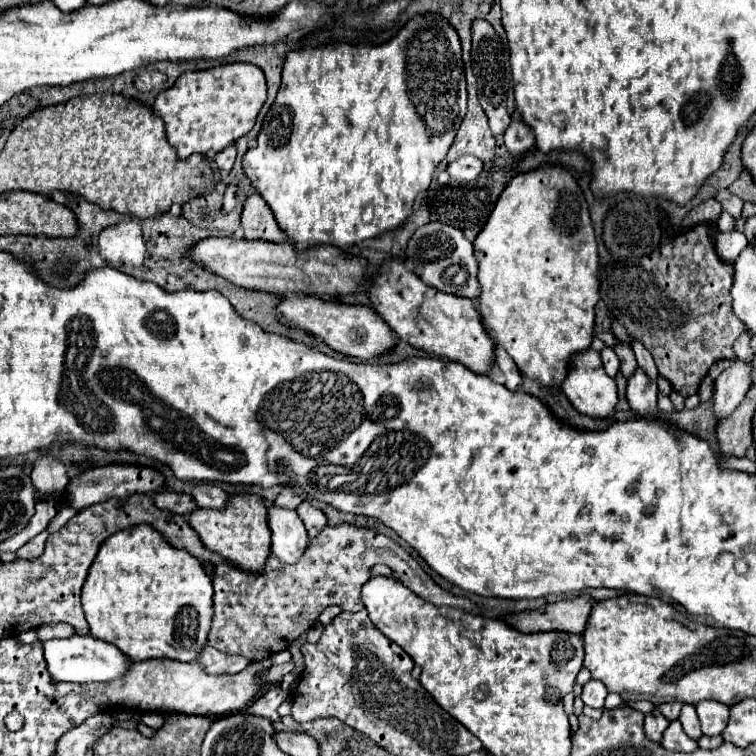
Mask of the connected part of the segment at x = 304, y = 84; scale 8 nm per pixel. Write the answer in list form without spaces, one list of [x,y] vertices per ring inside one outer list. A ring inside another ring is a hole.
[[[418,14],[410,18],[390,40],[382,44],[356,44],[356,42],[330,42],[318,48],[300,48],[286,52],[284,68],[282,68],[282,86],[274,104],[270,106],[262,130],[258,134],[258,144],[244,154],[242,168],[250,178],[252,186],[264,196],[268,206],[272,208],[282,230],[288,232],[288,240],[296,244],[296,250],[310,248],[312,244],[334,244],[342,250],[350,248],[356,242],[366,238],[374,238],[386,230],[394,230],[402,226],[410,214],[418,192],[426,190],[434,178],[434,170],[446,158],[450,144],[460,128],[460,122],[466,114],[466,78],[464,78],[464,62],[462,62],[462,46],[458,32],[440,16],[440,14]]]

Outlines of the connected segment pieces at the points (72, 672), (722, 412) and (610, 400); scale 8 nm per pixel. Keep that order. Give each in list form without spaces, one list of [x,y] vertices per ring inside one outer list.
[[[74,634],[70,638],[58,638],[44,642],[44,656],[54,680],[60,682],[108,682],[110,678],[118,678],[126,672],[126,664],[130,662],[122,652],[104,640],[94,636]]]
[[[734,360],[730,368],[726,368],[720,378],[714,382],[714,410],[718,412],[718,418],[730,416],[734,408],[744,400],[746,392],[752,386],[752,362]]]
[[[588,348],[584,352],[578,352],[572,356],[570,364],[568,364],[568,374],[562,382],[562,390],[568,396],[568,400],[572,402],[572,406],[580,412],[586,414],[590,418],[606,418],[614,412],[614,406],[618,402],[618,390],[616,390],[616,382],[614,378],[606,376],[600,356],[596,350]]]

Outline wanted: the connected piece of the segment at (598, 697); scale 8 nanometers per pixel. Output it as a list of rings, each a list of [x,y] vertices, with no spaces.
[[[590,680],[584,684],[584,692],[582,692],[582,700],[586,706],[592,706],[592,708],[604,708],[604,698],[608,696],[608,690],[602,682],[598,680]]]

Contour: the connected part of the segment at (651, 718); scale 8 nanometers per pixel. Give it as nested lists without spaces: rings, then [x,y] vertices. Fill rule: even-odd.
[[[654,708],[650,714],[646,714],[646,720],[644,720],[644,732],[650,740],[654,742],[660,742],[662,740],[662,732],[668,728],[668,720],[666,716],[662,716],[662,712],[658,708]]]

